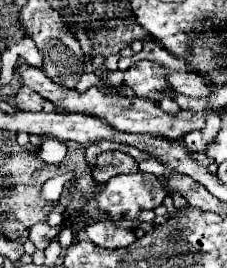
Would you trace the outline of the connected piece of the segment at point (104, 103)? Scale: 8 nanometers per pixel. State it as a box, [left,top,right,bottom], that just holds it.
[18,66,208,138]

